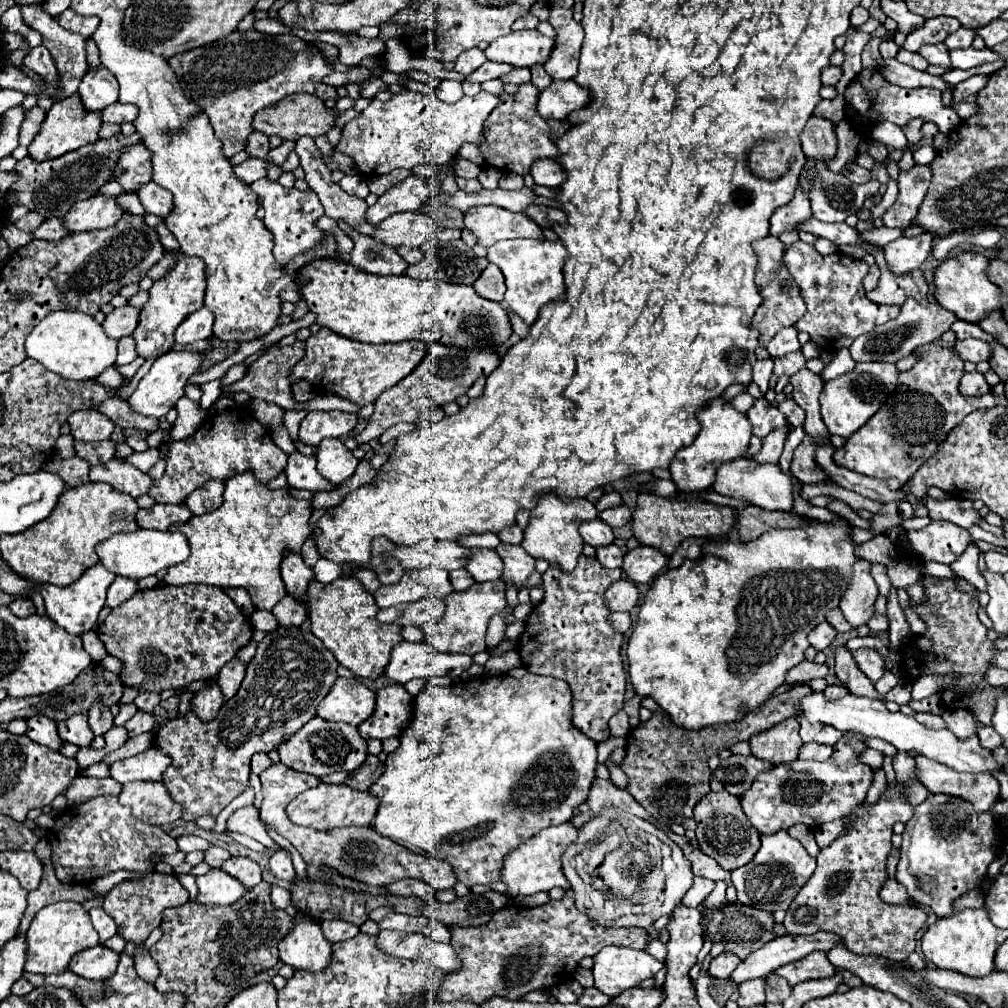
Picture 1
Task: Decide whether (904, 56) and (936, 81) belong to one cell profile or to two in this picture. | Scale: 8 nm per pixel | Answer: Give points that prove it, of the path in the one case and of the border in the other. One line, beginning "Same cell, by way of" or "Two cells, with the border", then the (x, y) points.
Two cells, with the border (895, 59), (901, 62), (901, 64), (907, 64), (907, 66), (912, 66), (917, 70), (921, 70), (921, 72), (927, 71)

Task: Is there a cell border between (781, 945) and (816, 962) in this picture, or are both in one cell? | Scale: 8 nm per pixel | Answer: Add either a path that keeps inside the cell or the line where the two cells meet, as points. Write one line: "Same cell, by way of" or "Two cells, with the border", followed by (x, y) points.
Two cells, with the border (774, 973), (780, 966), (801, 960), (810, 952), (822, 951), (827, 953)

